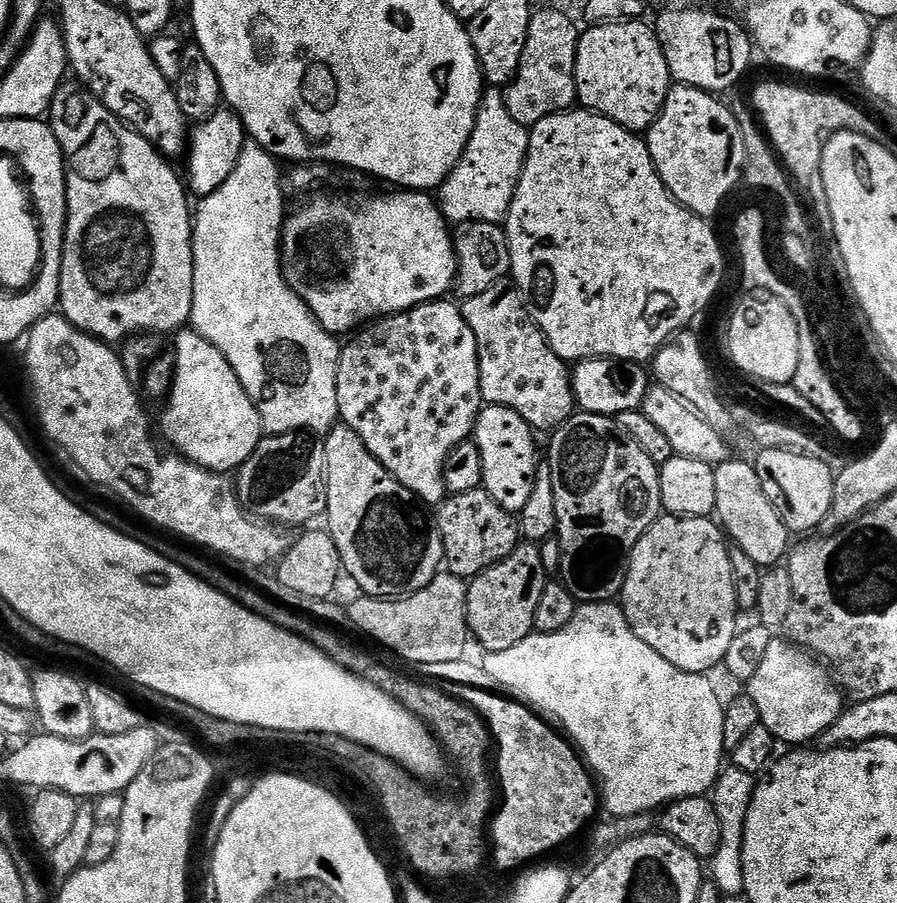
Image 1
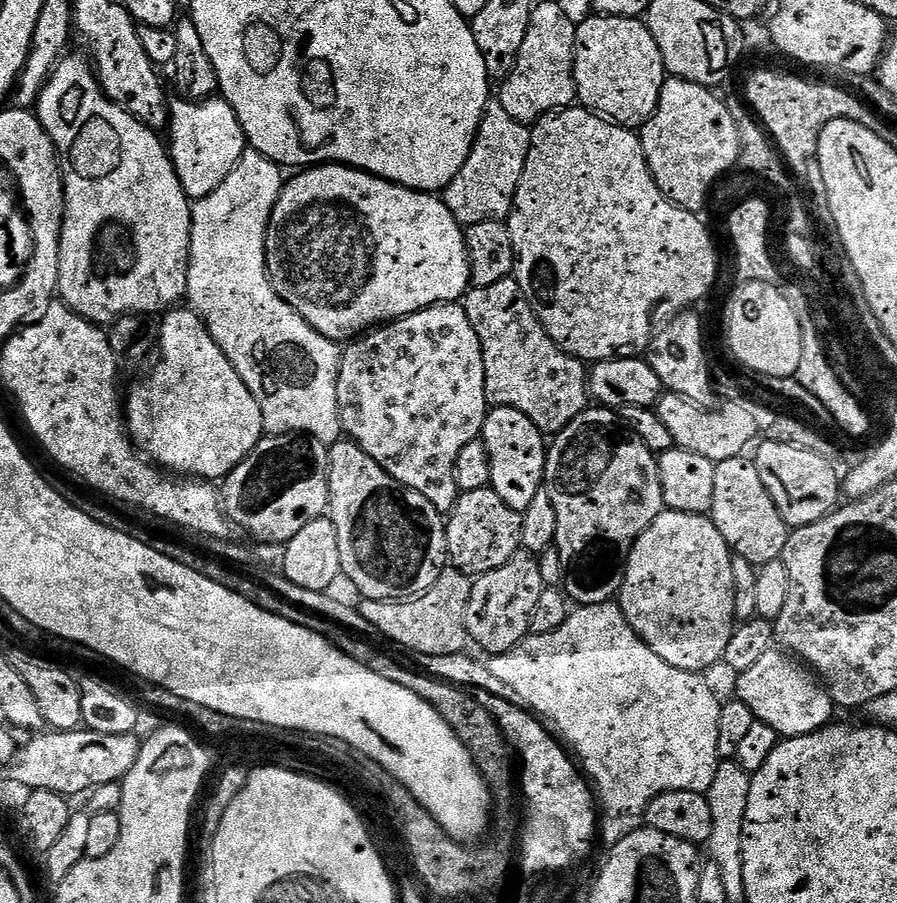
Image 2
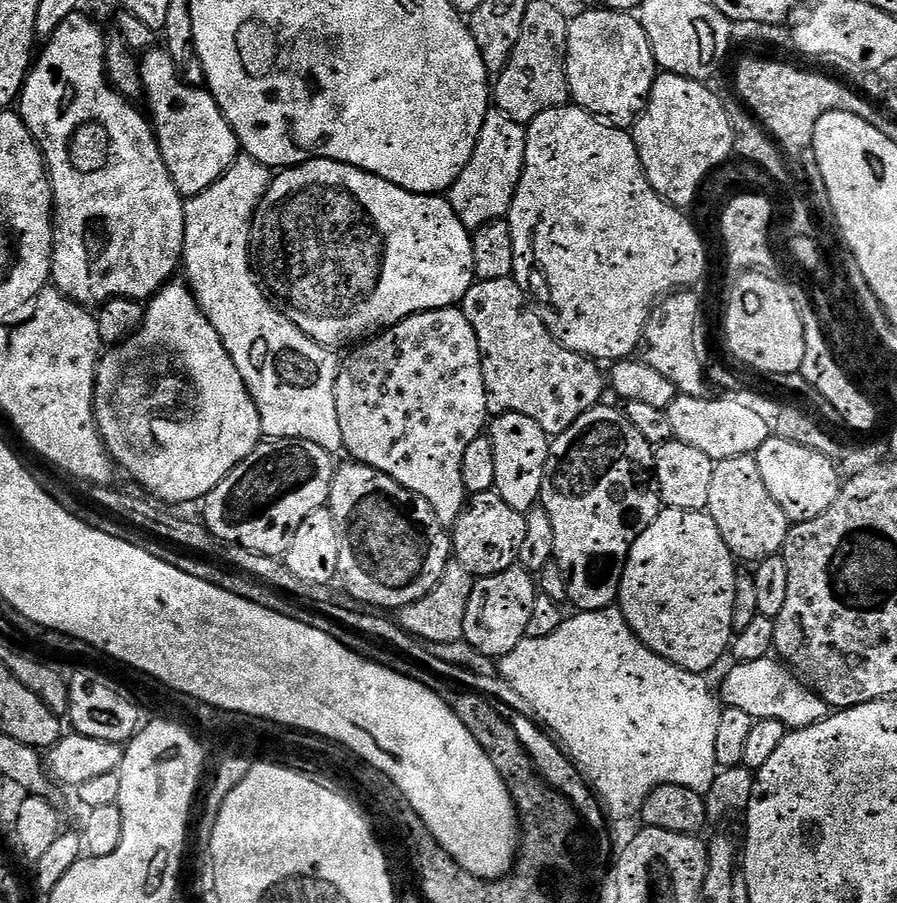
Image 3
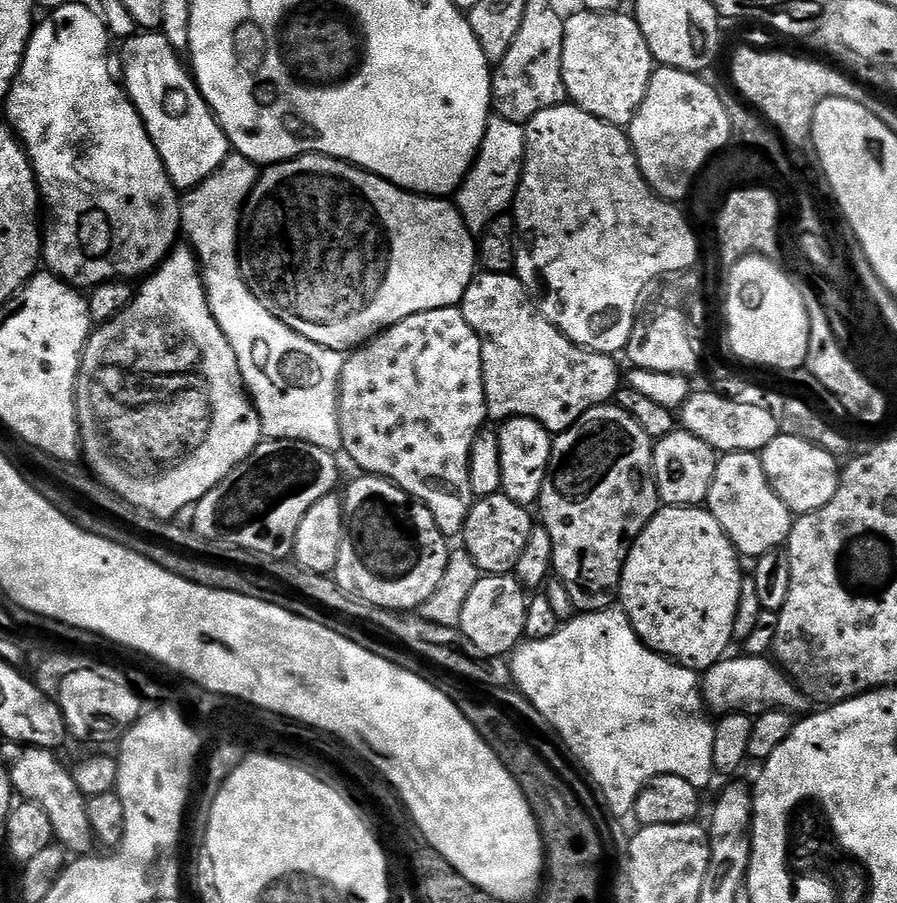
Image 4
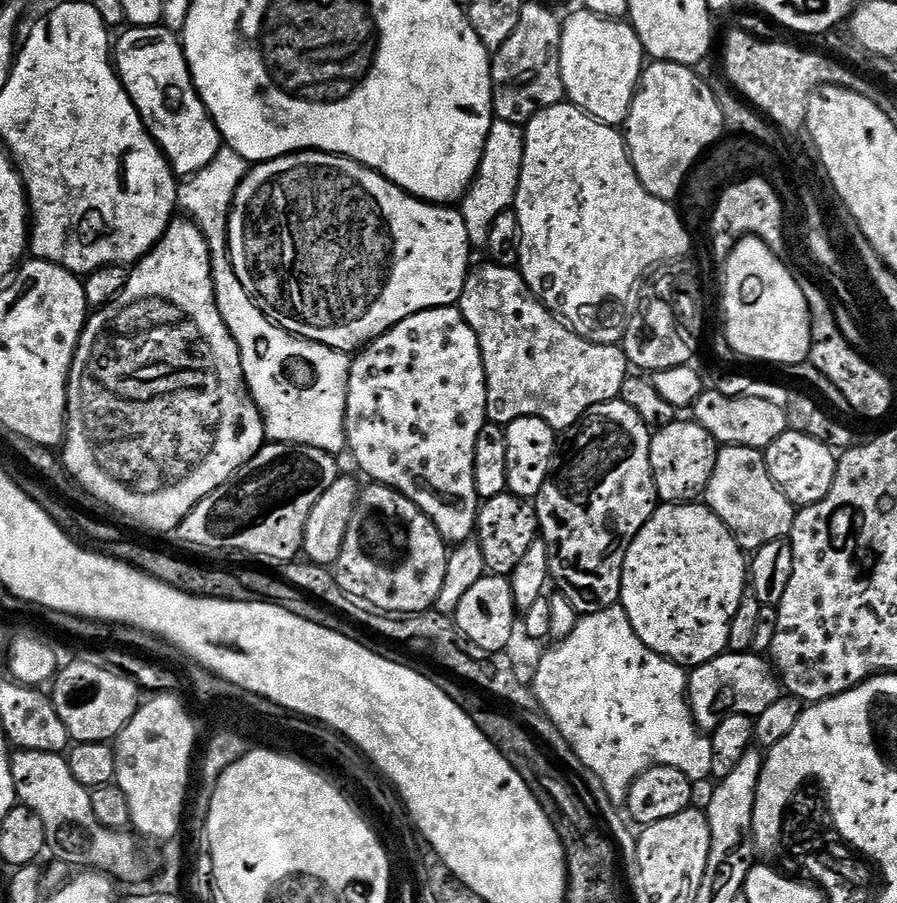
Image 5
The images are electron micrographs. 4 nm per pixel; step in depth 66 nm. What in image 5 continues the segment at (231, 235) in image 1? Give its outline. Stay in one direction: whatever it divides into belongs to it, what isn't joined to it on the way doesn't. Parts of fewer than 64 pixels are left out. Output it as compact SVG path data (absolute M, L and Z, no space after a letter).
M227 146L221 147L218 154L214 154L206 166L202 166L202 170L198 170L193 176L181 179L176 189L176 199L179 207L184 208L187 215L190 217L193 224L198 226L198 230L208 240L209 248L215 250L212 253L212 281L214 282L214 294L216 295L216 305L222 314L222 318L226 322L226 326L230 330L230 334L234 338L234 342L238 342L238 350L242 358L242 370L244 371L244 380L248 383L248 390L252 393L252 400L260 407L261 413L264 417L264 431L269 441L278 444L301 444L302 446L318 446L318 450L326 450L333 454L343 453L346 448L346 434L344 433L344 415L346 414L346 398L348 397L348 365L350 363L350 356L347 352L339 352L333 348L327 348L321 344L315 344L313 340L302 340L299 336L294 336L292 333L282 330L274 322L270 322L270 318L266 318L266 314L262 314L262 310L258 310L258 306L250 298L250 294L246 294L246 290L242 286L242 282L238 282L238 274L234 274L232 269L232 259L228 253L228 219L230 218L230 210L232 203L236 197L238 186L248 176L248 169L250 165L247 160L242 158L242 154L238 154L234 149Z

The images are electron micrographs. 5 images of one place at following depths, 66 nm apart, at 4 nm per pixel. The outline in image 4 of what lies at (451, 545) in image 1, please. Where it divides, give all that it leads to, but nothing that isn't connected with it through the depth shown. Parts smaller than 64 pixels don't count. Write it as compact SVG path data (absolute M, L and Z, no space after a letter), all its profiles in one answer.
M503 491L489 496L479 497L473 503L470 514L464 523L462 547L474 558L481 573L490 576L507 576L515 573L518 558L530 539L534 527L532 516L525 505L514 502L514 498L505 496Z

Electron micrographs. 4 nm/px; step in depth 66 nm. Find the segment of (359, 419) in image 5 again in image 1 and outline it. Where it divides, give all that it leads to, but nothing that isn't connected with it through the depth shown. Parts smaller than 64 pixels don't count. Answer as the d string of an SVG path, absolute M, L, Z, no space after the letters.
M448 298L431 300L430 303L419 304L417 308L412 308L408 312L385 316L375 321L371 326L357 331L351 337L353 340L348 345L345 343L341 347L338 378L336 379L339 419L346 426L350 426L350 430L354 430L354 434L358 434L358 438L362 438L366 450L370 450L370 454L374 454L374 458L378 458L378 462L382 462L384 469L395 480L402 482L402 486L406 486L406 490L413 492L426 506L439 506L449 495L444 481L446 458L450 458L450 450L454 450L454 446L458 446L475 433L476 420L480 416L480 409L484 404L480 393L480 375L478 374L478 342L474 342L474 330L470 330L470 326L466 322L463 307L459 303L451 304L450 301L451 299Z

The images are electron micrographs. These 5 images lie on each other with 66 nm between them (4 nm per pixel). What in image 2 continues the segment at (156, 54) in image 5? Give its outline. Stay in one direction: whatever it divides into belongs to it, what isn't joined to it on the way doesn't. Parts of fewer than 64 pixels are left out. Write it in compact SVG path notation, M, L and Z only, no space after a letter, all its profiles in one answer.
M222 98L211 100L181 100L173 99L168 106L168 123L166 125L166 147L168 155L172 157L172 165L178 174L178 182L182 182L182 190L188 195L189 201L201 200L206 194L218 190L222 182L238 166L238 162L244 157L246 141L244 131L234 114L234 110Z

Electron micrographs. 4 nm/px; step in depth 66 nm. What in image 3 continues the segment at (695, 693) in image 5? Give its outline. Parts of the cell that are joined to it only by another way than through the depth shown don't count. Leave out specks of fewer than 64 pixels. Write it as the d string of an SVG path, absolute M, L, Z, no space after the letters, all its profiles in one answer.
M769 658L758 662L746 662L745 664L736 662L731 665L733 668L724 676L720 688L718 684L718 696L727 707L746 710L753 721L774 720L780 721L790 730L805 728L814 725L820 720L824 720L829 715L830 709L827 703L802 680L788 666L779 659Z

